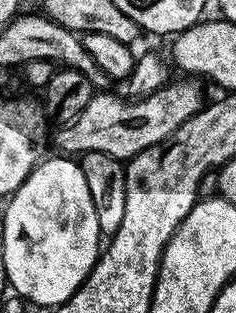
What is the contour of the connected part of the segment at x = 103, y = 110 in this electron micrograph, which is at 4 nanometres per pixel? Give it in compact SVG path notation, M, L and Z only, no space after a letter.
M195 78L179 79L183 80L177 81L176 84L167 82L155 92L132 100L122 95L110 96L110 91L107 90L100 91L92 96L89 106L81 110L75 121L62 125L56 131L59 132L56 136L54 133L53 144L56 144L59 147L56 149L63 154L100 152L124 162L130 160L141 150L169 138L169 134L173 134L177 126L193 118L193 114L197 114L199 109L204 107L204 85Z

